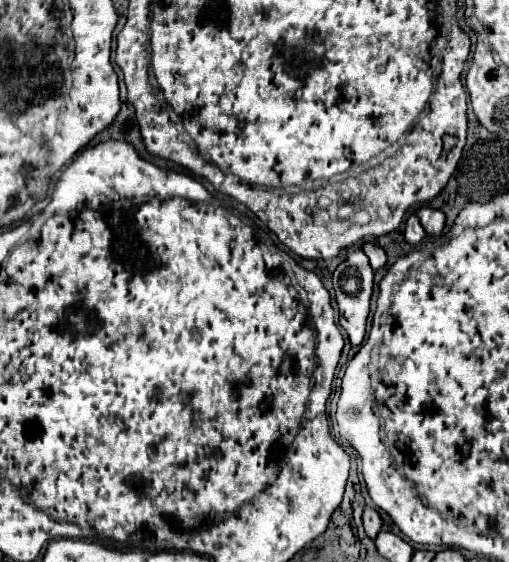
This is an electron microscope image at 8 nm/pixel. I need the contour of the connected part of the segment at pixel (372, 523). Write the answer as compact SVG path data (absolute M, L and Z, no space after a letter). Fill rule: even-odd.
M365 508L363 510L363 528L365 528L367 536L375 540L377 532L381 530L381 518L379 518L379 512L375 508Z

